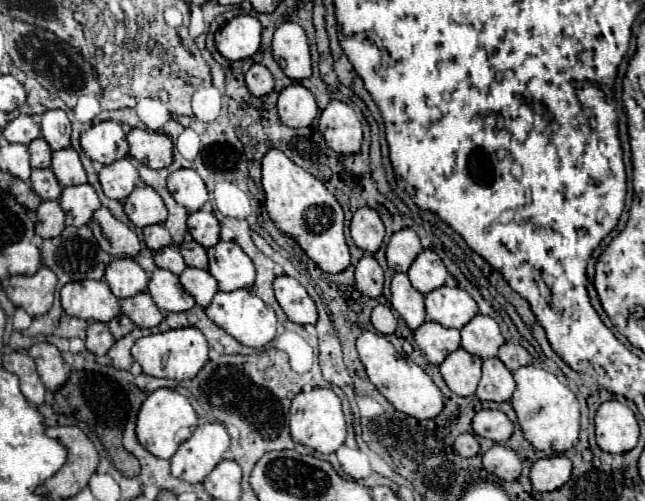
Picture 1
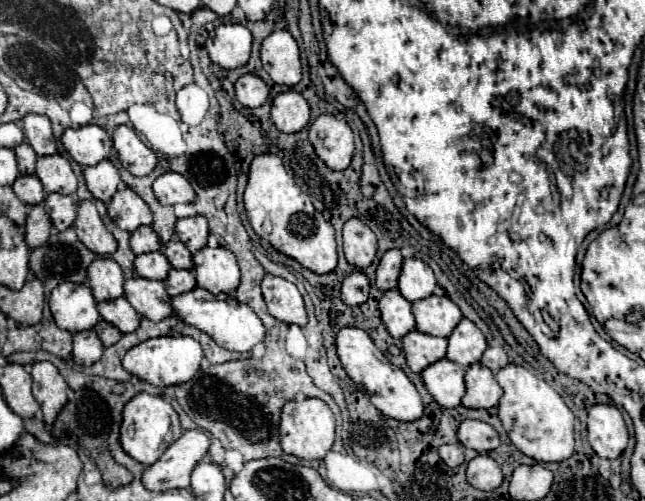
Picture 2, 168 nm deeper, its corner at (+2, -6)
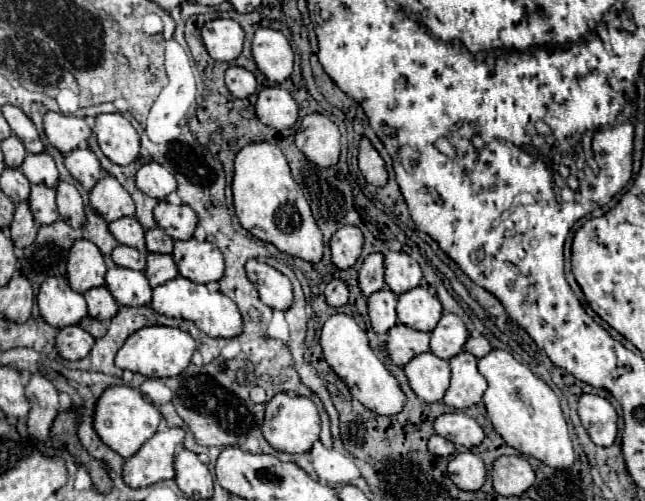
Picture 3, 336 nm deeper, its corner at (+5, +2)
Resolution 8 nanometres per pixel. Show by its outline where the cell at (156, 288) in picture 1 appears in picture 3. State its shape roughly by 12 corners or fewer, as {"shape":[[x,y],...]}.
{"shape":[[111,266],[105,288],[121,306],[151,302],[143,272]]}

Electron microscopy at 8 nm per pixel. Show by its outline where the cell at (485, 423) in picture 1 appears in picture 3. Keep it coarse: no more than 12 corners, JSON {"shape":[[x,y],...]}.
{"shape":[[463,412],[433,422],[439,436],[473,448],[485,438],[481,426]]}

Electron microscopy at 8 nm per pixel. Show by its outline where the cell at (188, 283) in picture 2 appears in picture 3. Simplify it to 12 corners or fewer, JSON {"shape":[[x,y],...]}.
{"shape":[[147,254],[151,288],[173,280],[177,264],[169,254]]}

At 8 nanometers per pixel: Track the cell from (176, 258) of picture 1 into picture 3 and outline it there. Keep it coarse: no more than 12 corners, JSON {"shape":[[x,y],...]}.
{"shape":[[119,244],[111,260],[121,268],[145,270],[145,254]]}

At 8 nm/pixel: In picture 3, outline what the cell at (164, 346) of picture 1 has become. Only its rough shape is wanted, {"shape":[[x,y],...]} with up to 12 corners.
{"shape":[[169,326],[131,334],[115,366],[149,378],[177,376],[195,340]]}

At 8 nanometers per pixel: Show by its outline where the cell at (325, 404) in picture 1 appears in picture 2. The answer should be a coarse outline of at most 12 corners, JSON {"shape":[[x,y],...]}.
{"shape":[[320,398],[282,408],[280,444],[298,458],[324,458],[336,438]]}

